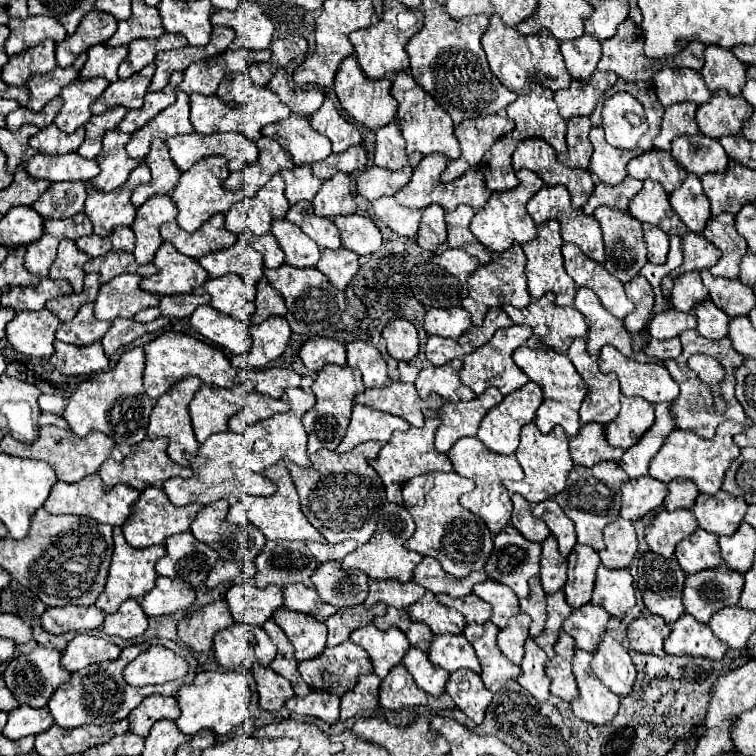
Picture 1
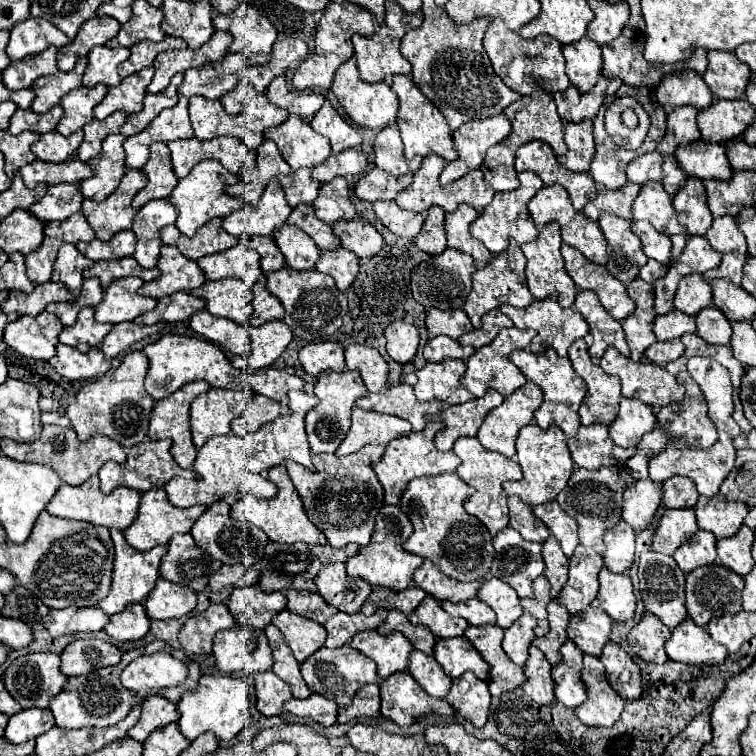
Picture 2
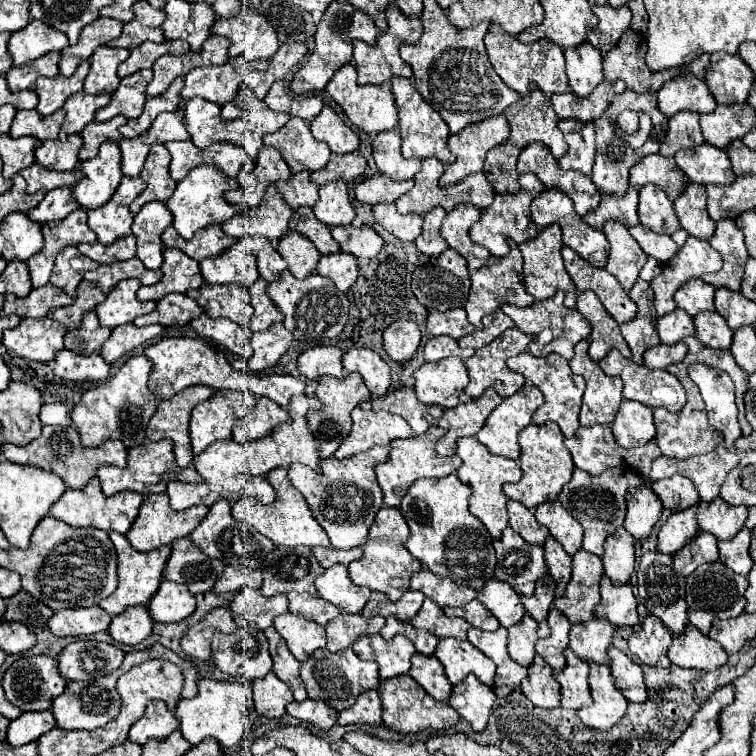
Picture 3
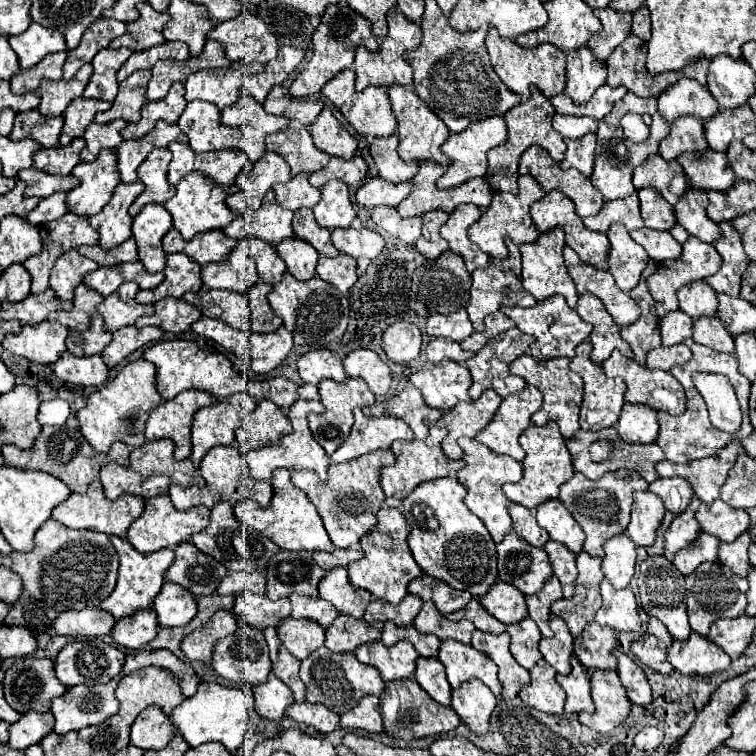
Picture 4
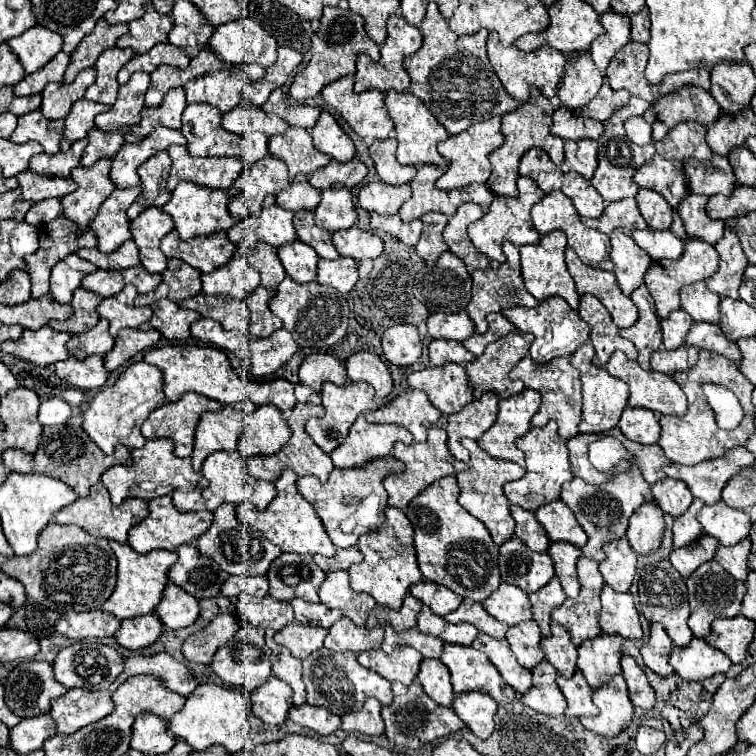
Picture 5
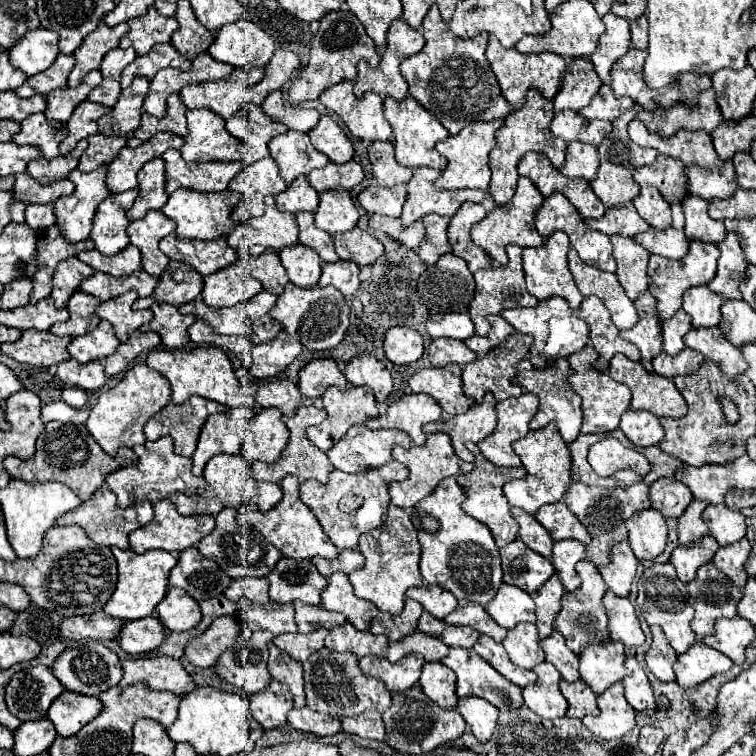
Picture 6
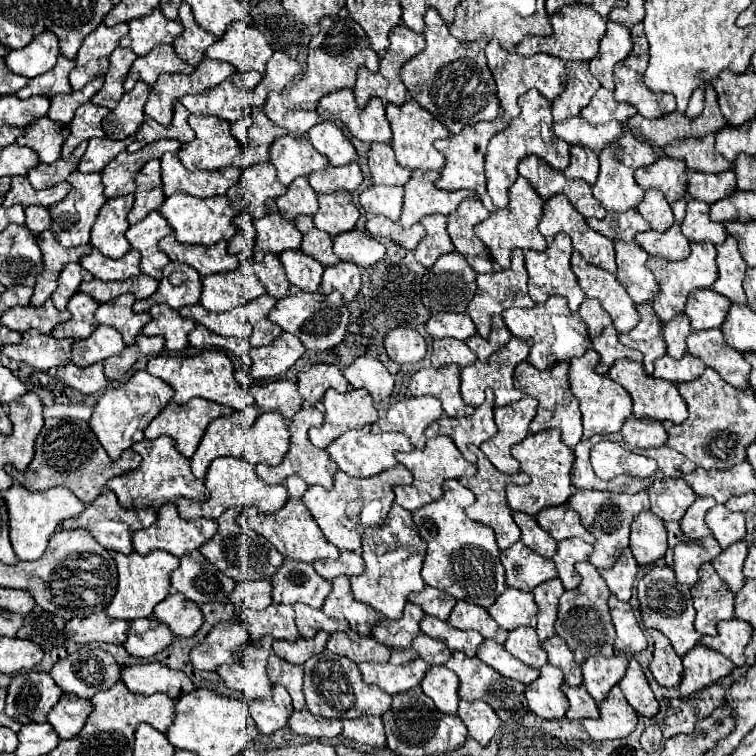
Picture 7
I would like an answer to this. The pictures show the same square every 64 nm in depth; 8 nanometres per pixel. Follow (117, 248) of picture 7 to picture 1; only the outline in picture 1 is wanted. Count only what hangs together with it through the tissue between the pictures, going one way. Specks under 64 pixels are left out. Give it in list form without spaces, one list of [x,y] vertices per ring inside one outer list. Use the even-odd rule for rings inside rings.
[[[140,164],[130,178],[112,192],[100,192],[88,188],[88,198],[84,212],[94,224],[94,234],[108,236],[116,226],[130,226],[136,216],[136,208],[130,204],[130,194],[136,186],[150,182],[150,170],[146,164]]]

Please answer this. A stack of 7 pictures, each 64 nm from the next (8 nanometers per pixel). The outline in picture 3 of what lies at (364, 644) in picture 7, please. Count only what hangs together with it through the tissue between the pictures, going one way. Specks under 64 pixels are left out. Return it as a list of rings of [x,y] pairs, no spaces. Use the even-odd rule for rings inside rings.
[[[338,614],[336,620],[326,624],[326,648],[330,652],[344,650],[354,644],[354,640],[362,634],[378,634],[380,628],[386,624],[384,616],[364,618],[362,614]]]

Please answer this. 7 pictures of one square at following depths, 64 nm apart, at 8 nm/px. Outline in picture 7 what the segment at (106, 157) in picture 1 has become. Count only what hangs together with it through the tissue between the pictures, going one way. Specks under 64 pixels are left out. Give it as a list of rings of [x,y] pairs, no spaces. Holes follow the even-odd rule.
[[[72,172],[68,176],[68,182],[72,184],[72,190],[68,192],[68,196],[56,204],[52,204],[50,216],[52,216],[52,232],[58,238],[58,242],[66,248],[74,248],[74,246],[82,246],[90,242],[90,228],[98,216],[98,210],[102,208],[102,204],[106,202],[104,196],[104,186],[102,186],[102,174],[94,172],[94,174],[82,174],[82,172]]]

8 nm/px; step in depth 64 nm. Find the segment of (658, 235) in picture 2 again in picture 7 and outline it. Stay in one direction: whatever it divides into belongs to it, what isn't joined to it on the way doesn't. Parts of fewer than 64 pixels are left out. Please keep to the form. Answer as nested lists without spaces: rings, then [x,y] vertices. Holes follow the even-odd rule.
[[[674,224],[666,232],[642,232],[640,236],[636,236],[636,244],[642,246],[650,256],[662,256],[666,260],[684,260],[690,254],[690,242],[680,232],[678,224]]]

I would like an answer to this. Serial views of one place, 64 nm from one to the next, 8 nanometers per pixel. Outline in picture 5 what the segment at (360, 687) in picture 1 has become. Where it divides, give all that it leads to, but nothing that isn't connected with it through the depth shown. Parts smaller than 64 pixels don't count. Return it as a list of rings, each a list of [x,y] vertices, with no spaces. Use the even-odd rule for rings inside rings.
[[[366,700],[360,710],[342,716],[342,730],[344,732],[358,730],[358,732],[364,732],[370,736],[384,734],[384,722],[380,716],[380,708],[382,706],[378,700]]]

